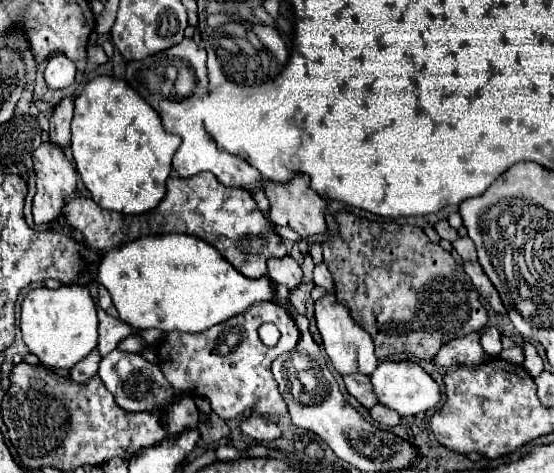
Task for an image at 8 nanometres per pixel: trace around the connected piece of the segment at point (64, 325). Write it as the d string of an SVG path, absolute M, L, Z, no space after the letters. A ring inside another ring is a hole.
M61 286L57 290L49 290L49 288L31 290L25 296L23 306L21 306L21 332L23 332L23 340L29 352L35 354L43 366L49 366L55 370L73 368L83 356L87 356L97 346L97 310L95 310L95 302L87 286Z

